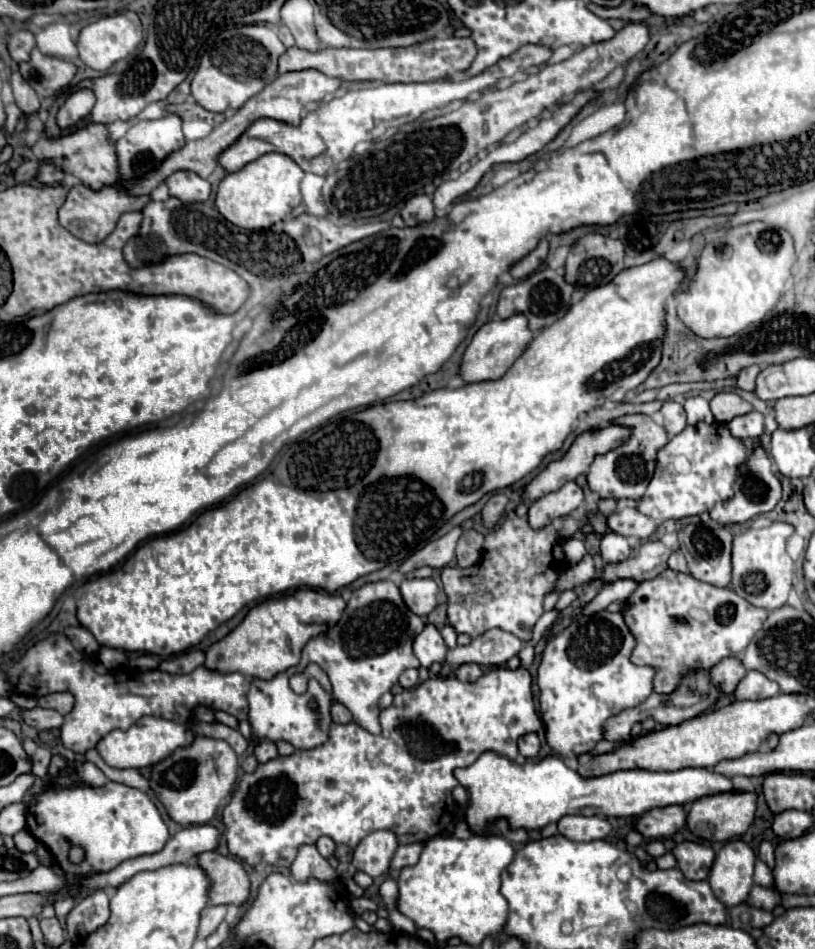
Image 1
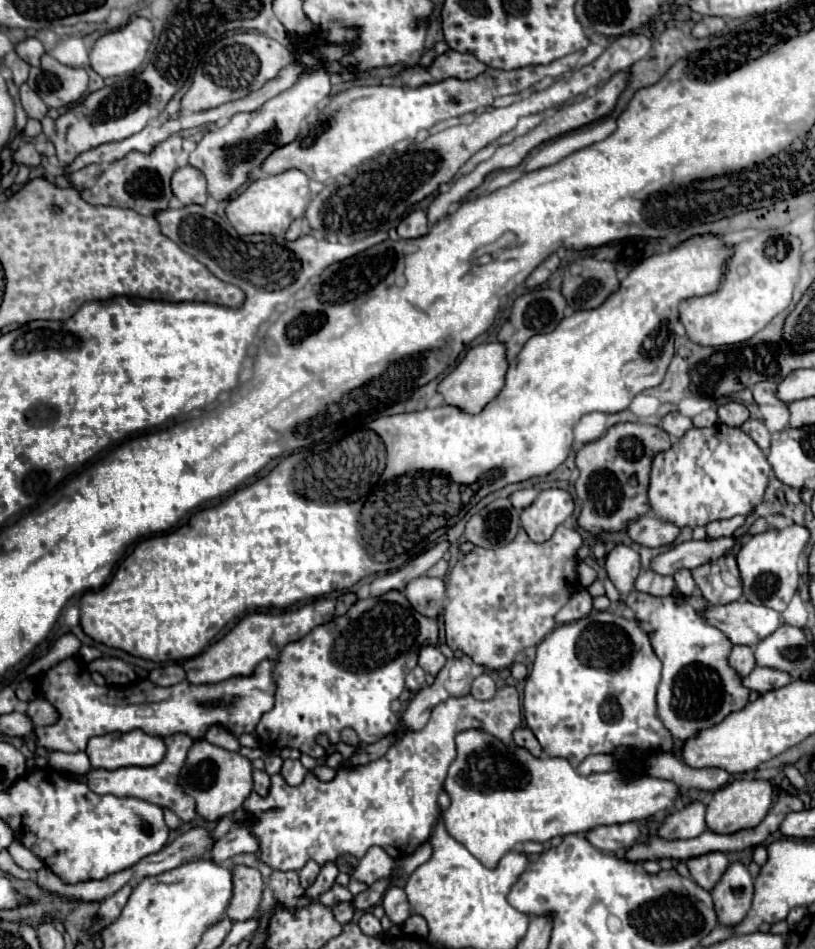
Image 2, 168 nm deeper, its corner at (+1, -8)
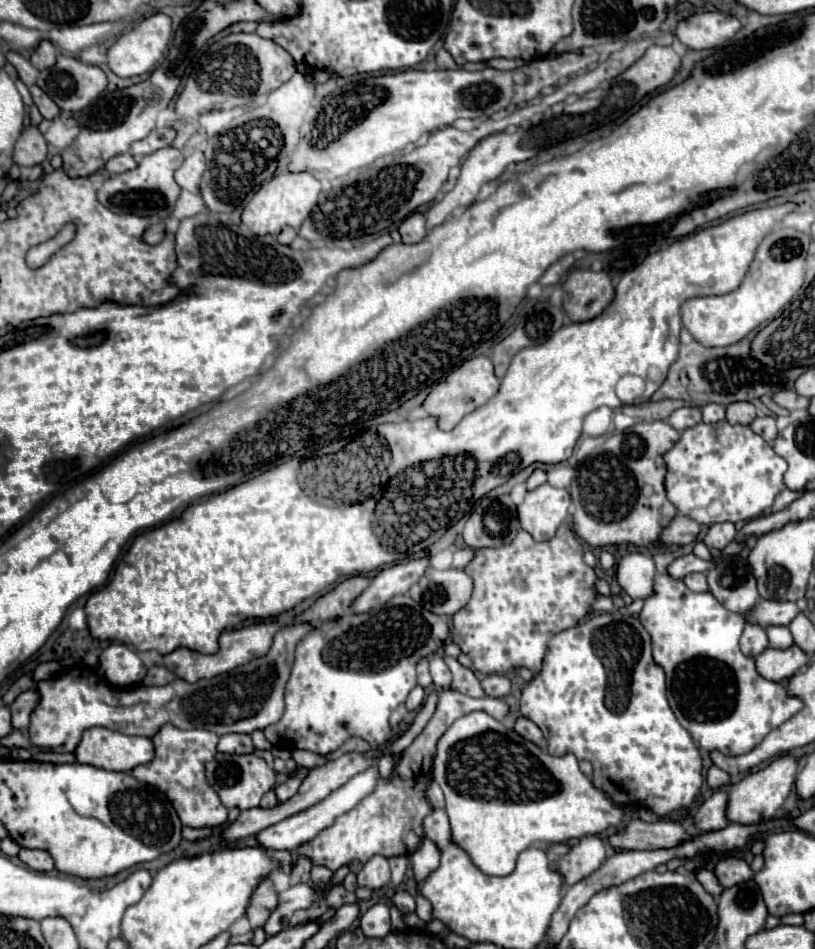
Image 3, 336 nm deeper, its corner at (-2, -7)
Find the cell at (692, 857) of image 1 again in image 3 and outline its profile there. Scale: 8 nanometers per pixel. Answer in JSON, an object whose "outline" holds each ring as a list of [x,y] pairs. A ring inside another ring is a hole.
{"outline":[[[726,857],[726,859],[722,859],[716,865],[714,873],[722,881],[724,887],[734,887],[734,885],[750,881],[754,877],[750,865],[744,859],[738,859],[738,857]]]}

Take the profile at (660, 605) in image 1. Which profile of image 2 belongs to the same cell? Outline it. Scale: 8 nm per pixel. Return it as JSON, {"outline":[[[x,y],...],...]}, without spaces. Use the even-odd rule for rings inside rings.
{"outline":[[[735,600],[723,606],[709,606],[707,610],[699,612],[701,618],[709,618],[709,624],[715,626],[717,630],[721,630],[733,646],[755,646],[761,640],[765,640],[769,634],[775,632],[777,626],[783,624],[783,618],[779,612],[767,608],[767,606],[755,606],[747,600]]]}

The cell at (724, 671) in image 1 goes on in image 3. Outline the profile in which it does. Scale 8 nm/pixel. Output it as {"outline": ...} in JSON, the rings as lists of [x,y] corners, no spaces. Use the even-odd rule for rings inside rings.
{"outline":[[[746,623],[744,633],[740,637],[740,649],[746,655],[756,657],[758,653],[762,653],[762,649],[766,649],[768,645],[768,637],[766,637],[766,629],[758,623]]]}

